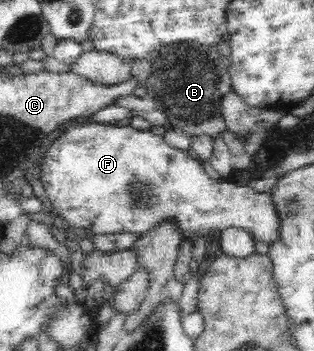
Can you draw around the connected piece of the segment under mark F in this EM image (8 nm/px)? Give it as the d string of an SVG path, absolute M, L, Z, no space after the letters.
M74 122L44 152L41 182L54 210L72 227L85 228L93 234L134 232L142 235L170 218L176 222L185 240L189 240L192 234L206 234L225 228L247 230L267 245L278 239L281 219L270 192L255 192L249 186L239 186L224 179L213 180L205 173L200 159L166 144L162 131L139 130L130 125Z

